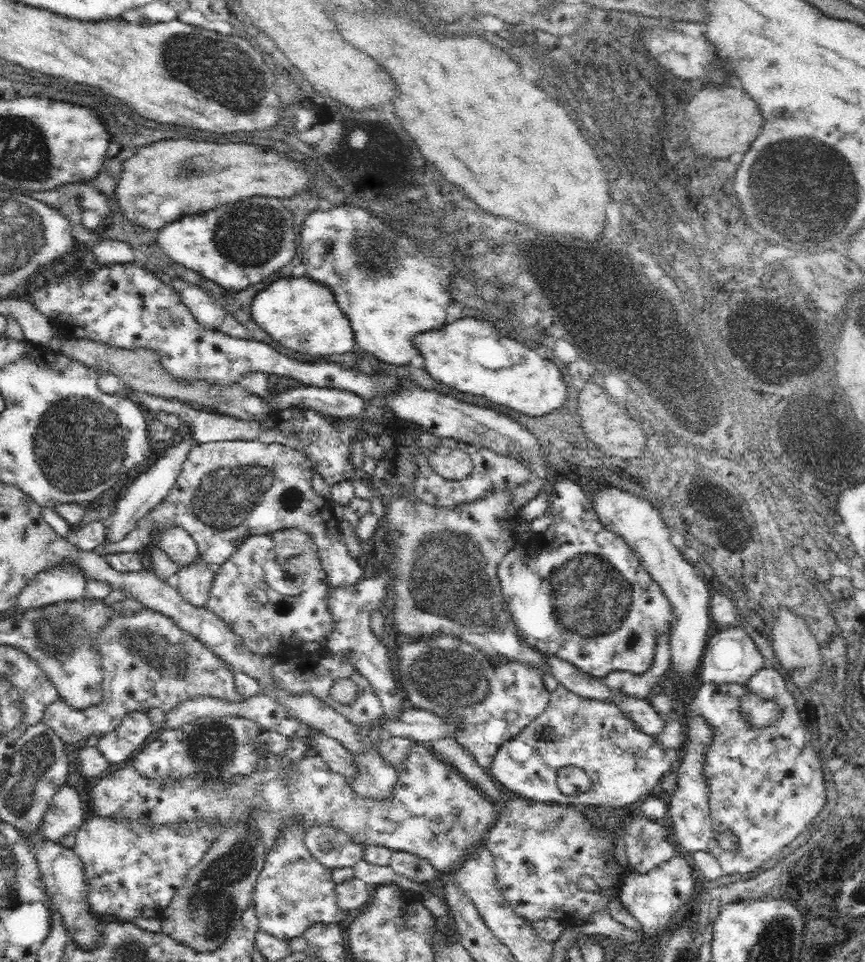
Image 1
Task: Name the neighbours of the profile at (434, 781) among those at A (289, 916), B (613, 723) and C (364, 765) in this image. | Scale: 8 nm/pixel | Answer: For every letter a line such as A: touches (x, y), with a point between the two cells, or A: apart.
A: touches (281, 827)
B: apart
C: touches (376, 799)

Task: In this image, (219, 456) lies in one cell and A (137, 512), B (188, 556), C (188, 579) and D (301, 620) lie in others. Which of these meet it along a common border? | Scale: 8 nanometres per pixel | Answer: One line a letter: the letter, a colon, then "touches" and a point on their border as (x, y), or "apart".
A: touches (157, 503)
B: touches (184, 530)
C: touches (206, 562)
D: touches (279, 529)

